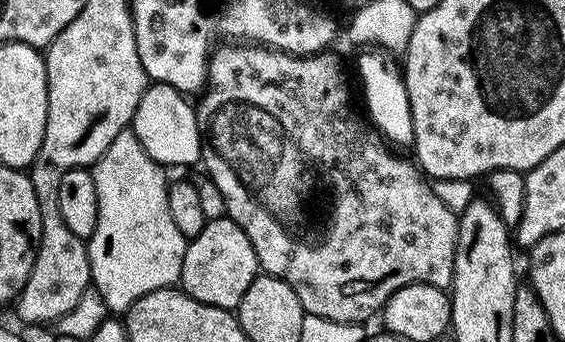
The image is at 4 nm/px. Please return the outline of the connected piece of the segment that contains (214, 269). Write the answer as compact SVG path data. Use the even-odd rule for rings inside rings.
M234 217L210 219L201 236L190 239L185 256L181 289L193 300L232 312L238 311L245 292L260 277L259 257Z

